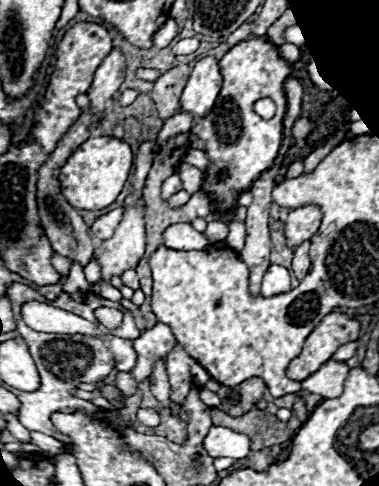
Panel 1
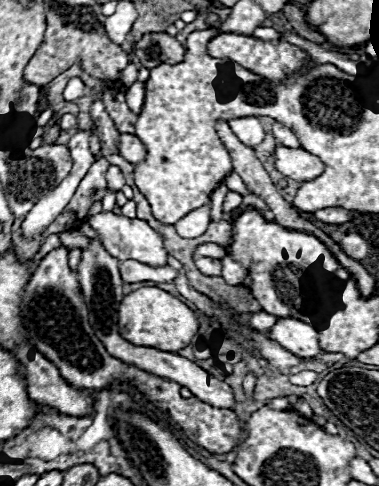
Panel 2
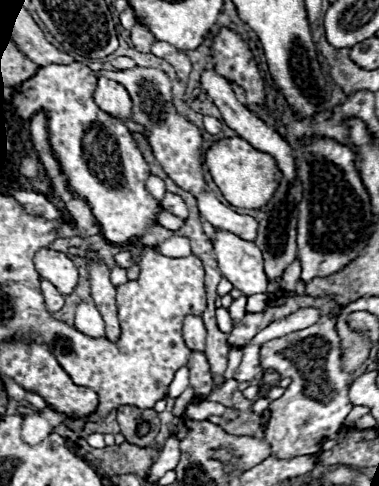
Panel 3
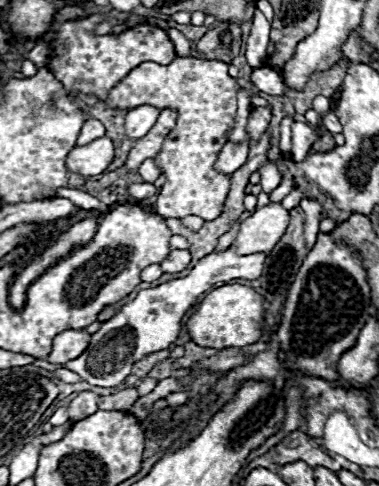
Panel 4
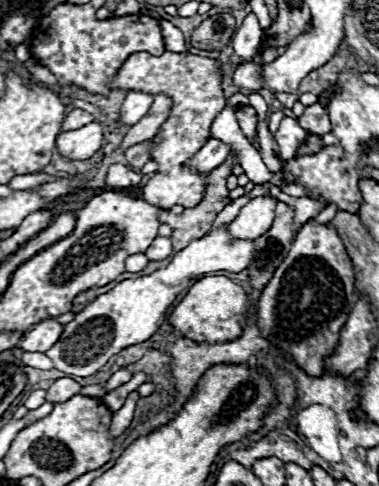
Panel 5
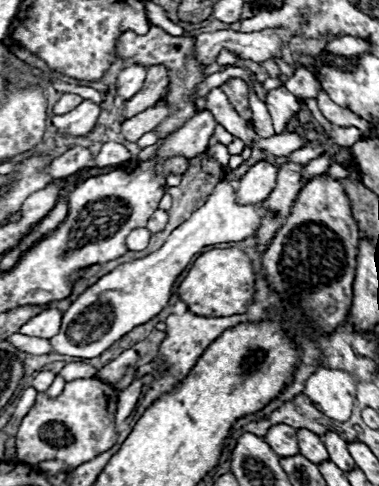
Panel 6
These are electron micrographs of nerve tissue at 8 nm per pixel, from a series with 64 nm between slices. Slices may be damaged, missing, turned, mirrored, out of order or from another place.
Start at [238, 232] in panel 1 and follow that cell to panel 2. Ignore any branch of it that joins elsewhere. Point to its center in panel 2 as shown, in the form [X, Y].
[232, 182]

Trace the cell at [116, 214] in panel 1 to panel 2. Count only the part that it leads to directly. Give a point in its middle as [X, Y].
[133, 271]

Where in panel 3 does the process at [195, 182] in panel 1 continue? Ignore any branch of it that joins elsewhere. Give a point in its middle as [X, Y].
[156, 185]

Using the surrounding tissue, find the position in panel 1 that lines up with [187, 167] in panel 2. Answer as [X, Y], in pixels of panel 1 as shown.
[203, 286]

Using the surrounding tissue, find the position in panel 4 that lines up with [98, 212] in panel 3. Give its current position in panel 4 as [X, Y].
[104, 229]

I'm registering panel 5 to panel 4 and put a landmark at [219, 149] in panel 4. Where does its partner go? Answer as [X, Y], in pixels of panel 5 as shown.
[206, 142]

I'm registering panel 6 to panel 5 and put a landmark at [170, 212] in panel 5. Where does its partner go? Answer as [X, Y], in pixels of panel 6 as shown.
[166, 188]

